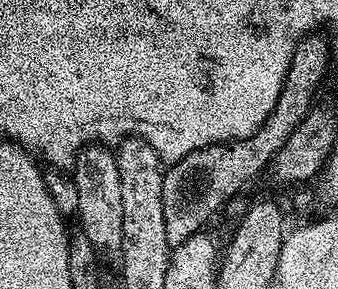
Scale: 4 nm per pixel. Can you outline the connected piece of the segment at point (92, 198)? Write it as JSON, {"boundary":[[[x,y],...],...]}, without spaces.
{"boundary":[[[103,144],[85,146],[75,157],[71,175],[77,188],[76,217],[79,228],[89,237],[89,242],[97,252],[120,251],[123,234],[123,207],[121,178],[119,178],[116,155]]]}

